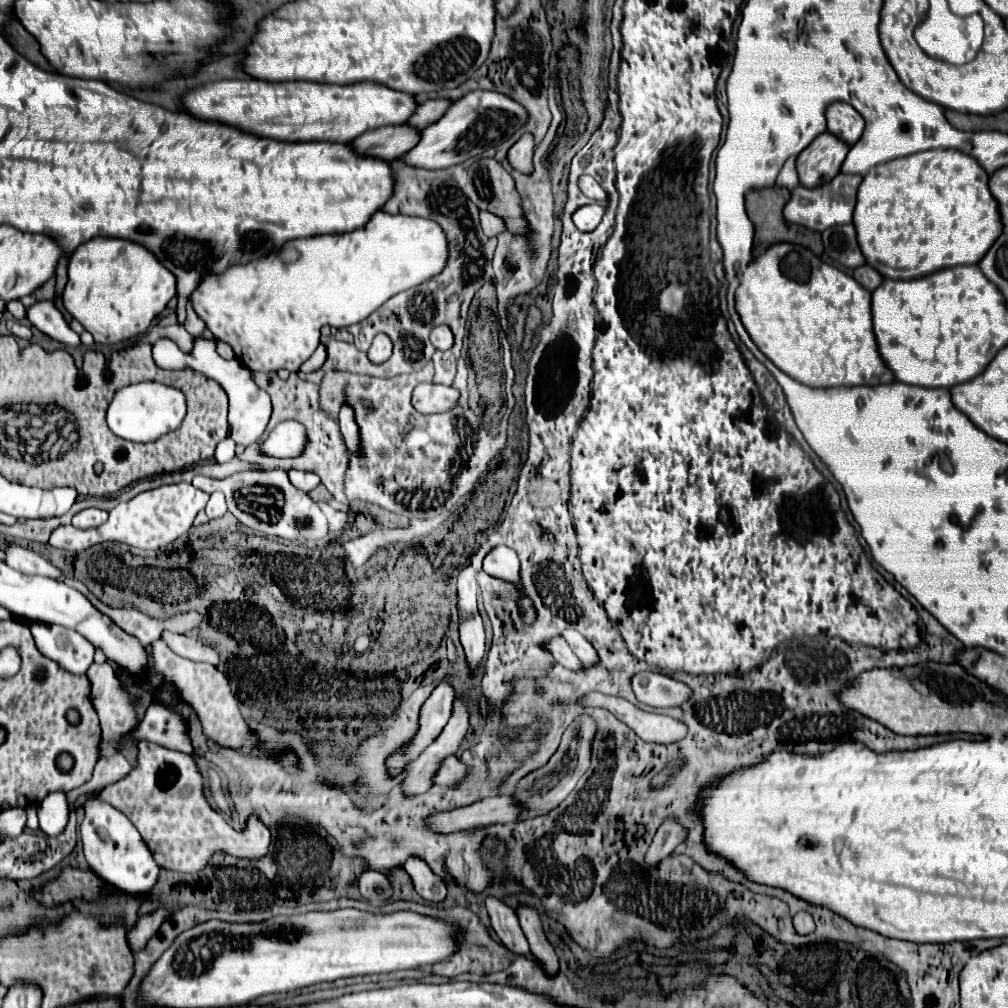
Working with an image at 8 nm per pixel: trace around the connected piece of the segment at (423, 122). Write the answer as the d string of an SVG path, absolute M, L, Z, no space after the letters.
M446 98L426 100L424 104L420 104L416 108L416 114L412 114L412 120L408 124L416 126L416 128L426 128L426 126L438 122L440 116L446 114L446 110L450 108L450 104L452 104L452 100L446 100Z

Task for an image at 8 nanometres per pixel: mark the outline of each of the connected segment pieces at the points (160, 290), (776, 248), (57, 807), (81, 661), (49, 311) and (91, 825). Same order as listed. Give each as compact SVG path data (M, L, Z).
M92 238L88 244L82 244L72 256L72 264L68 264L68 284L64 288L64 308L76 318L98 344L118 344L136 334L142 334L152 318L160 314L168 300L176 296L176 280L174 276L144 248L138 244L130 244L120 238Z
M774 244L766 252L762 252L750 266L746 266L742 270L740 288L736 292L736 310L740 314L742 324L746 326L746 332L752 336L752 340L756 340L756 344L764 352L764 356L768 356L782 372L786 372L790 378L798 380L800 384L806 384L810 388L836 388L836 386L862 386L862 384L864 386L878 386L878 384L894 382L894 374L890 372L890 368L886 368L884 360L878 354L878 344L876 344L876 338L872 332L872 298L870 296L872 294L864 286L856 284L856 280L852 280L852 276L822 262L808 248L796 246L796 244Z
M52 792L38 804L40 830L48 836L58 836L68 822L68 802L64 792Z
M28 622L28 628L40 654L54 660L60 668L72 674L86 674L94 662L94 646L84 640L82 634L64 626L40 622Z
M42 300L34 304L34 326L66 346L80 346L80 336L68 326L54 300Z
M90 792L84 802L86 818L80 826L82 842L84 842L84 856L92 870L108 880L110 884L128 890L128 892L146 892L156 884L160 866L154 862L152 854L148 852L144 840L140 838L138 830L124 818L122 812L112 808L110 804L100 800L100 792Z

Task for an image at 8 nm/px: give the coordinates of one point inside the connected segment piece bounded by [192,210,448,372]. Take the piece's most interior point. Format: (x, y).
(271, 312)

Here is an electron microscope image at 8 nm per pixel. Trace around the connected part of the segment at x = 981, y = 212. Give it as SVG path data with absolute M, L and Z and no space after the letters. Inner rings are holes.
M942 148L916 152L872 168L858 188L858 204L852 222L866 262L884 278L894 280L912 280L958 264L978 264L1002 234L1000 206L988 188L984 168L960 150Z

